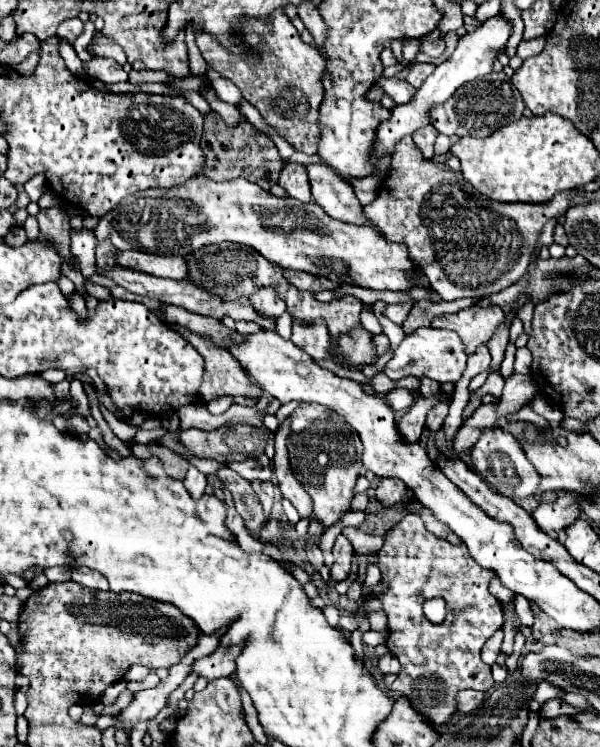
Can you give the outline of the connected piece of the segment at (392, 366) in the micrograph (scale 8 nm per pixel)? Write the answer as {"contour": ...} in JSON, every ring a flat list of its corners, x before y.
{"contour":[[419,328,413,334,405,336,401,344,395,350,395,356,385,364,383,372,391,380,399,380,405,376,427,376,437,382,457,382,465,370,467,354,463,350,463,342,459,342,459,336,451,330,437,330,437,328]]}

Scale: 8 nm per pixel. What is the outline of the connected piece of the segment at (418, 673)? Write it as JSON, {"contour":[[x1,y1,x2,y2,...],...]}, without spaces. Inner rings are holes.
{"contour":[[407,514,385,534,379,568,383,582,389,586,385,594,377,596,389,618,387,648,401,664,391,690,405,696,417,712,427,716,431,724,441,730,457,712,455,694,459,690,489,690,493,686,491,666,481,660,483,644,505,620,503,604,487,590,493,574,475,564,467,554,467,546,453,546,433,536,415,514],[391,596,393,602,385,604],[433,596,441,596,447,602,449,616,441,624,433,624,423,616,423,604]]}

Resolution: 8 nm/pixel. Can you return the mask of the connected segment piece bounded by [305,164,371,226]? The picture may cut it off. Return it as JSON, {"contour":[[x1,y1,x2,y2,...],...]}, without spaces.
{"contour":[[305,164,311,194,315,202,331,216,341,222,371,226,367,216,363,214,363,206,359,204,353,188,343,182,333,170,327,170,323,164]]}

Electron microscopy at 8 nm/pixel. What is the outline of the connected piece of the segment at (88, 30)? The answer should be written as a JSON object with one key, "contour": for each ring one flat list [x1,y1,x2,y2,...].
{"contour":[[90,19,84,23,84,30,81,35,77,37,77,39,73,43,73,47,78,55,78,57,83,61,89,61,92,56,86,50,88,44,90,43,93,34,95,32,94,22]]}

